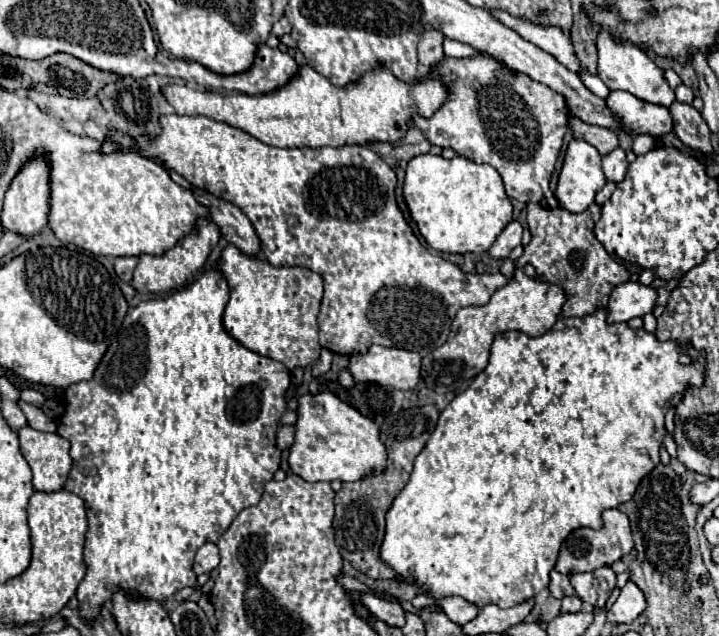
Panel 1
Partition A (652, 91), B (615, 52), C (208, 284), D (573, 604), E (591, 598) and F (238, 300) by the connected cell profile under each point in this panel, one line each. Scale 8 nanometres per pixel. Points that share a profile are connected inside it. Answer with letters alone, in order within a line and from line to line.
A B
C
D
E
F

